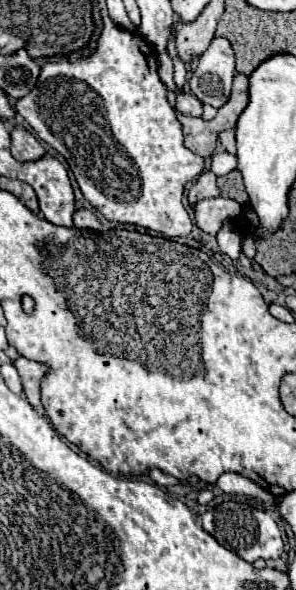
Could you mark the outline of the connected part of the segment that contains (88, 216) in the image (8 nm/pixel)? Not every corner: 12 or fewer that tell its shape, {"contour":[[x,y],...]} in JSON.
{"contour":[[91,210],[75,212],[77,228],[99,230],[101,222]]}

